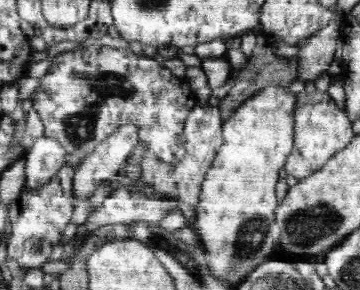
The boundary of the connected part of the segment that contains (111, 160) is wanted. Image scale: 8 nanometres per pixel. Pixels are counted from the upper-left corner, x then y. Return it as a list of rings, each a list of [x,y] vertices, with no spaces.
[[[129,123],[121,125],[111,136],[102,140],[96,150],[85,157],[76,168],[74,196],[76,202],[98,191],[99,184],[118,175],[138,145],[139,129]]]

